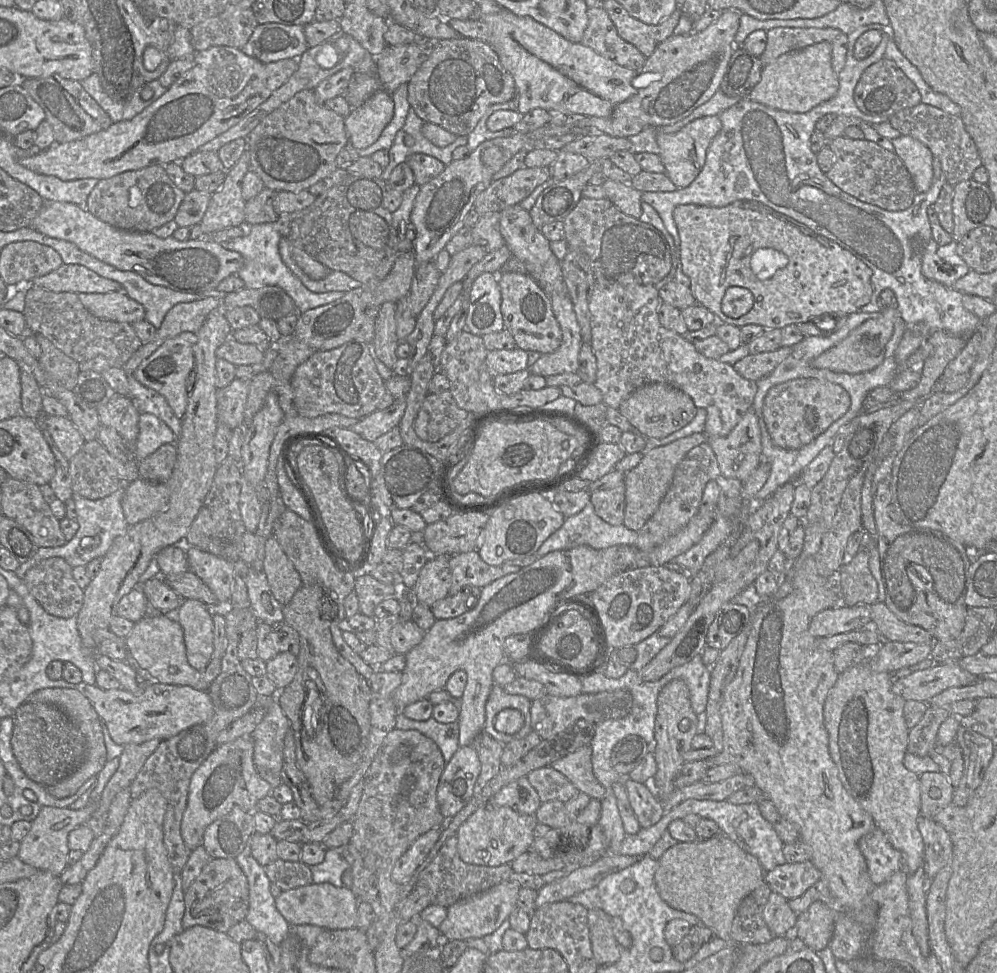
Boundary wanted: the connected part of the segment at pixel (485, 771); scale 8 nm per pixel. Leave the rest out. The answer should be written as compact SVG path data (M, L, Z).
M481 732L471 745L477 752L481 762L481 772L474 786L473 796L478 796L486 784L502 770L501 755L503 744L488 734Z

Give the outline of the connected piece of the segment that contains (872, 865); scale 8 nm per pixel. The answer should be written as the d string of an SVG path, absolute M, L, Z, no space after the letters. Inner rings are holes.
M878 827L863 836L858 846L865 858L872 883L877 886L902 869L901 853Z

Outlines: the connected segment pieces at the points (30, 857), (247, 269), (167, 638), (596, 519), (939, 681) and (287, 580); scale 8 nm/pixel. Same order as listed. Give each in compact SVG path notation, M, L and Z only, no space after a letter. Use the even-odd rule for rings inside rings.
M91 802L87 806L72 810L69 808L42 807L38 816L31 822L28 834L20 841L17 857L24 863L37 868L39 871L47 871L60 877L68 866L69 833L78 826L85 825L96 811L96 803Z
M268 222L249 226L245 236L221 244L228 250L238 252L244 258L244 265L236 275L244 281L246 288L258 289L265 286L277 286L292 298L298 313L329 304L347 293L343 291L314 293L306 288L283 262L279 252L280 239L281 234L276 228L276 222Z
M174 614L143 617L134 623L124 642L131 658L158 682L208 690L210 684L203 681L202 672L194 669L187 660L183 630Z
M591 503L577 514L565 517L563 525L551 534L536 551L538 559L556 551L567 550L579 545L604 549L615 545L635 546L638 532L624 524L611 525L601 519Z
M958 662L935 663L905 677L894 678L892 691L907 700L928 703L933 697L949 688L971 685L977 677L962 669Z
M274 536L264 543L263 571L273 596L286 605L303 585L301 577Z

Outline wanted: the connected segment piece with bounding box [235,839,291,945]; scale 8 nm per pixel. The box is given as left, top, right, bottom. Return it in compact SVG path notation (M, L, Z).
M251 839L235 859L248 882L249 908L245 919L257 932L266 934L273 943L279 945L291 933L291 925L276 907L265 867L252 856Z

